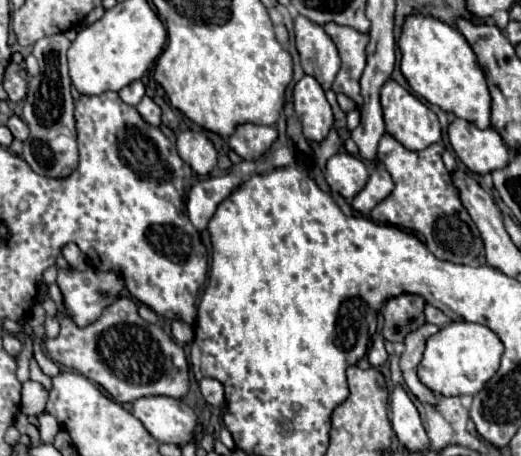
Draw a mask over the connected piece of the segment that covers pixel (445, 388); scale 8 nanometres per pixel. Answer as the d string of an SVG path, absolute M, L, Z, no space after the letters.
M451 322L427 340L423 360L419 362L417 368L419 380L431 392L441 396L461 396L461 394L473 396L497 372L501 354L503 342L487 326L473 322Z

